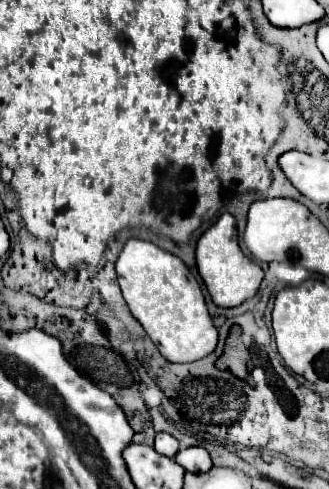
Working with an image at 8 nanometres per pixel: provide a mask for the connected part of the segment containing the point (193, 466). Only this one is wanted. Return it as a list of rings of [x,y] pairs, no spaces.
[[[201,446],[197,448],[185,448],[175,454],[175,460],[187,470],[187,472],[207,472],[211,468],[209,452]]]

